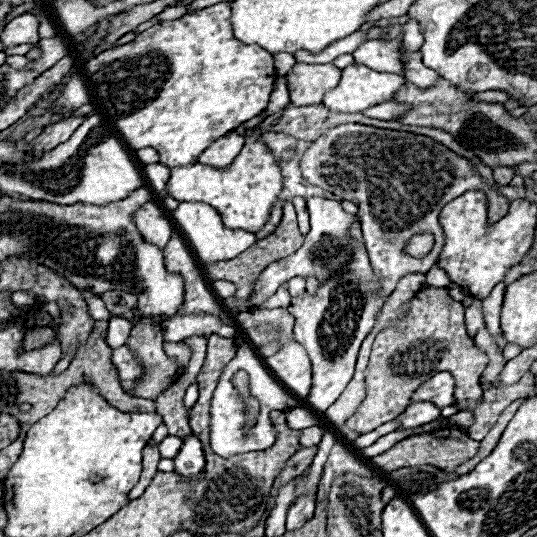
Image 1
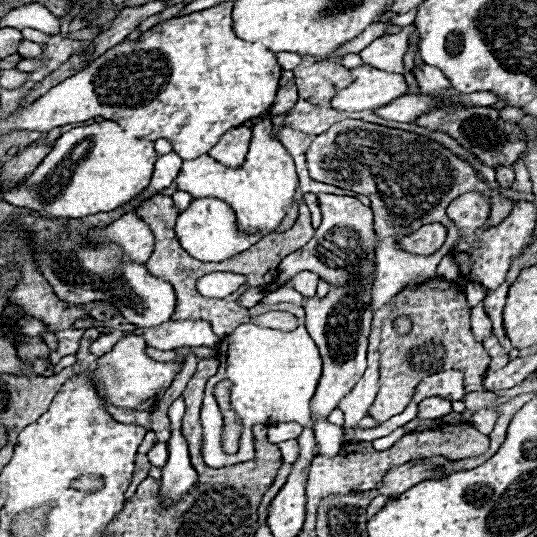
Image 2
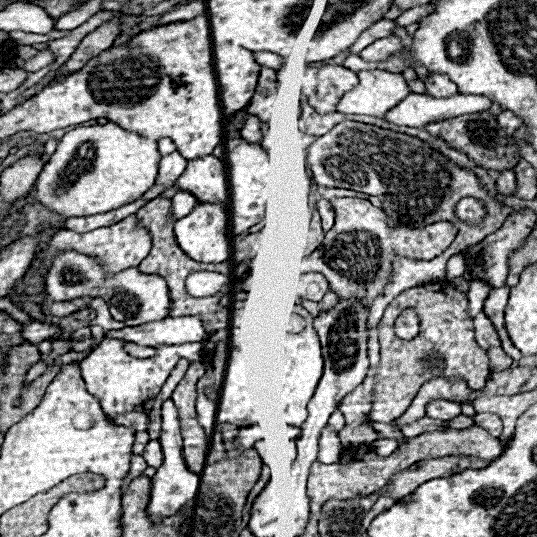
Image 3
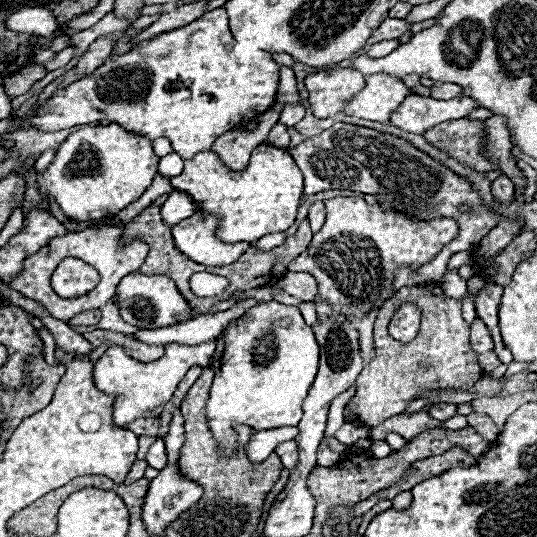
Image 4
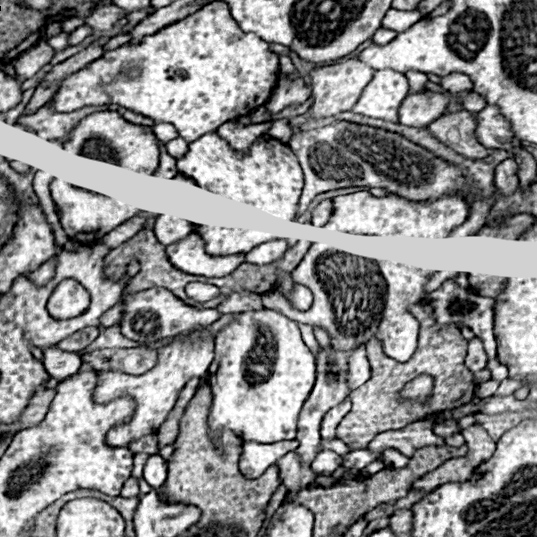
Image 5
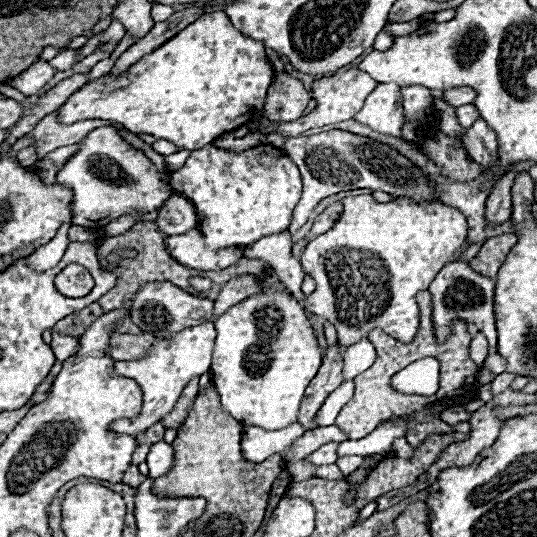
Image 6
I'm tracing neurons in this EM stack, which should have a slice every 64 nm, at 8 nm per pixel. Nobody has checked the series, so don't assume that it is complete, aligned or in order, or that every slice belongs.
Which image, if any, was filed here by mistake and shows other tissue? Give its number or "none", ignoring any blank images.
none

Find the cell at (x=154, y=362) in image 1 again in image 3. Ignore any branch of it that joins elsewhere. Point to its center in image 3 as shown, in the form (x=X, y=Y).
(x=120, y=383)

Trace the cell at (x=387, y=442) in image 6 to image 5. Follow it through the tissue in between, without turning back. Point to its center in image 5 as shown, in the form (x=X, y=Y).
(x=358, y=460)

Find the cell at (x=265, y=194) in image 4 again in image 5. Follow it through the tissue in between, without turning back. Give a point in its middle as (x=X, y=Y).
(x=242, y=191)

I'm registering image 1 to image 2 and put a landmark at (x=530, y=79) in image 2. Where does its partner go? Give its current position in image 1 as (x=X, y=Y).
(x=528, y=80)

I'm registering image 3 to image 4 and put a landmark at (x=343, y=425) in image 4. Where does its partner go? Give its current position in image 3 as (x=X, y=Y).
(x=344, y=426)

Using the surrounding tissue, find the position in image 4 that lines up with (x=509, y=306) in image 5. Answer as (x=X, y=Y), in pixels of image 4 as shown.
(x=512, y=293)

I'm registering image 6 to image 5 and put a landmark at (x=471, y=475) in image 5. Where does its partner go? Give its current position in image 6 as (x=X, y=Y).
(x=475, y=459)

